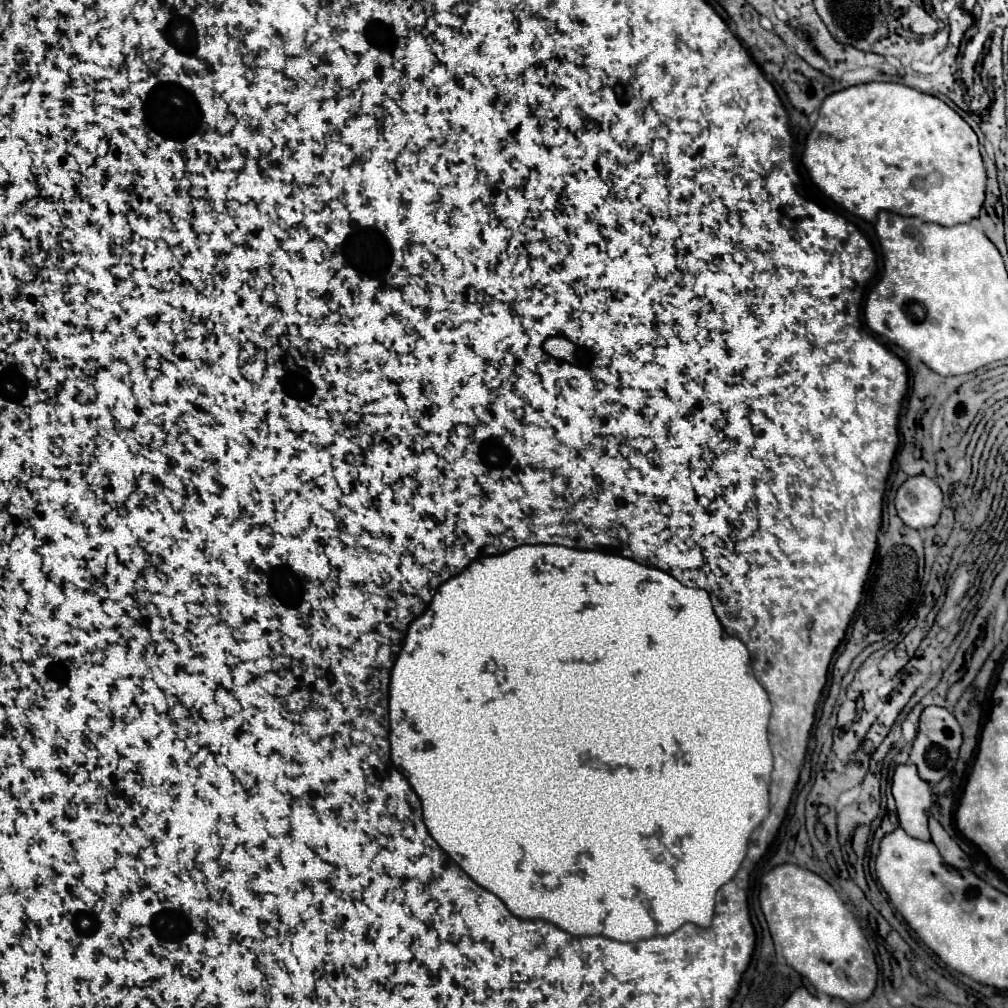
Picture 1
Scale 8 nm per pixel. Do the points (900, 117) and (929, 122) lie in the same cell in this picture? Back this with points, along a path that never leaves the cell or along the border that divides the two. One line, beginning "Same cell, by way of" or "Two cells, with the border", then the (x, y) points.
Same cell, by way of (902, 115)

